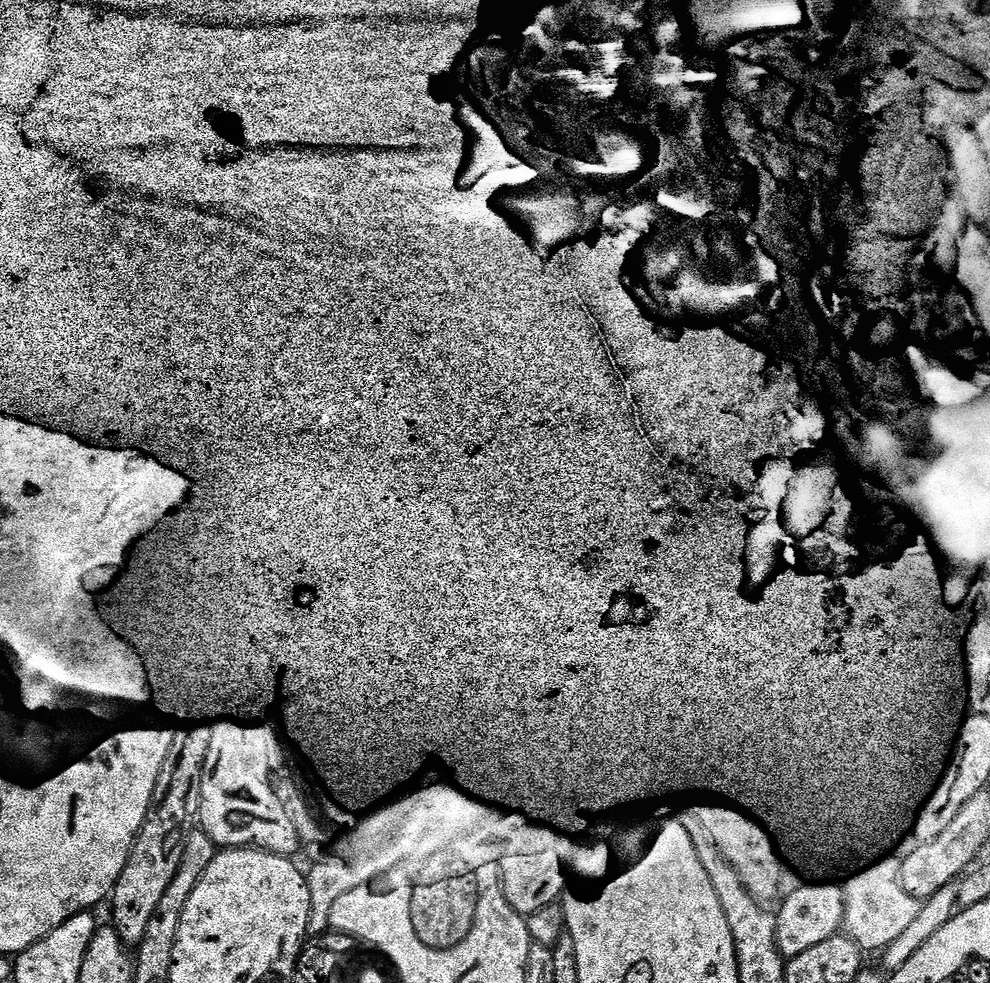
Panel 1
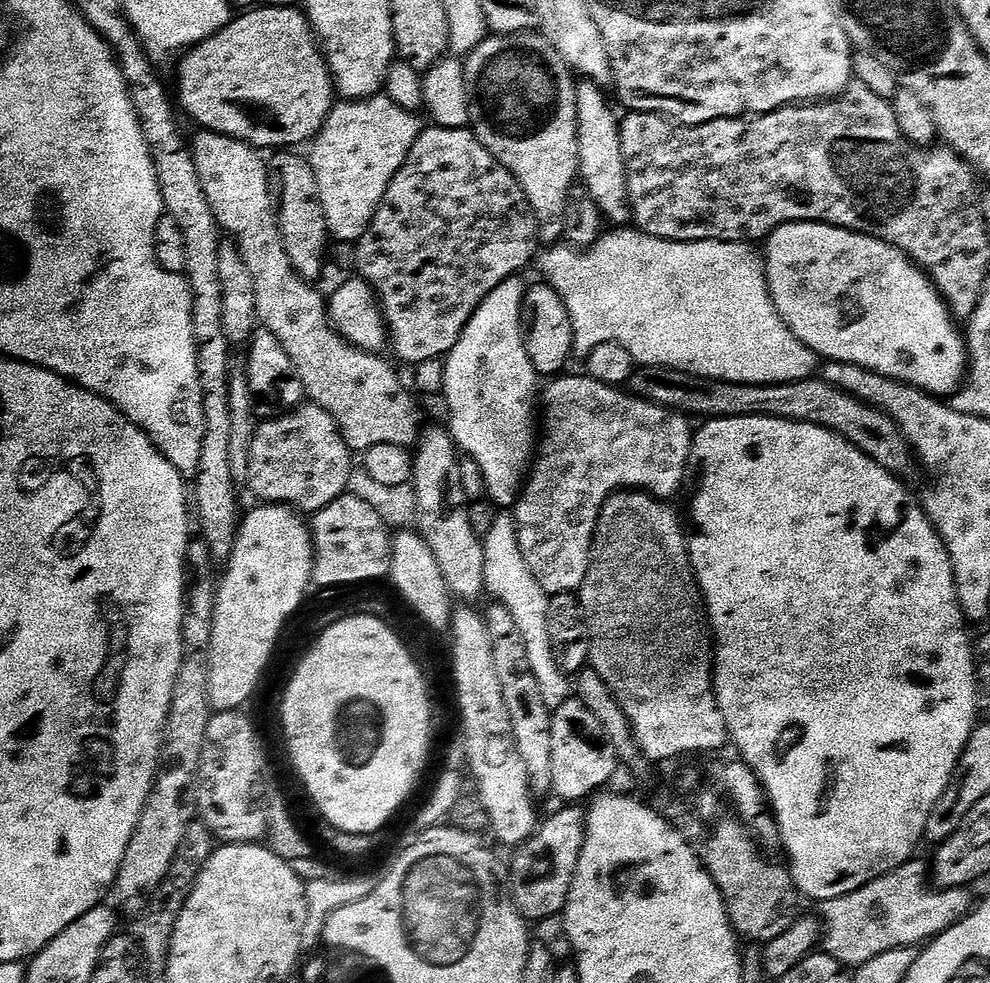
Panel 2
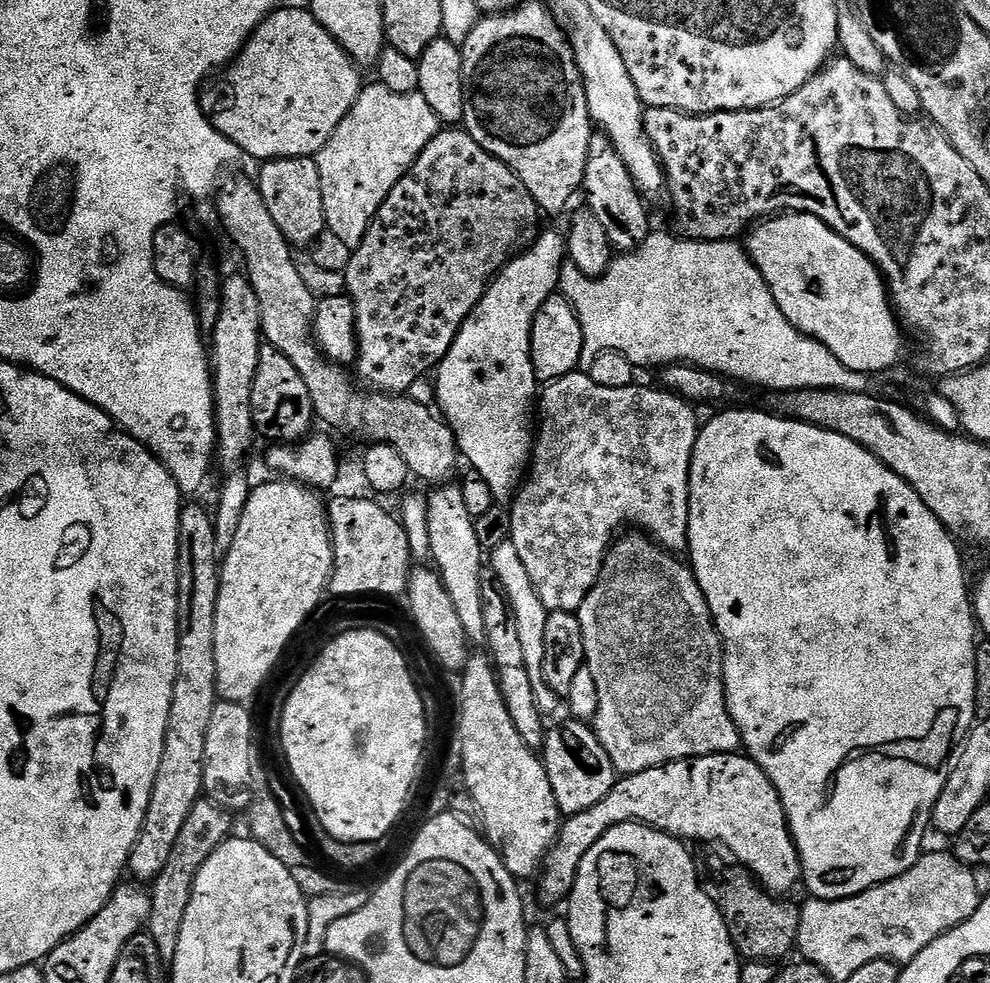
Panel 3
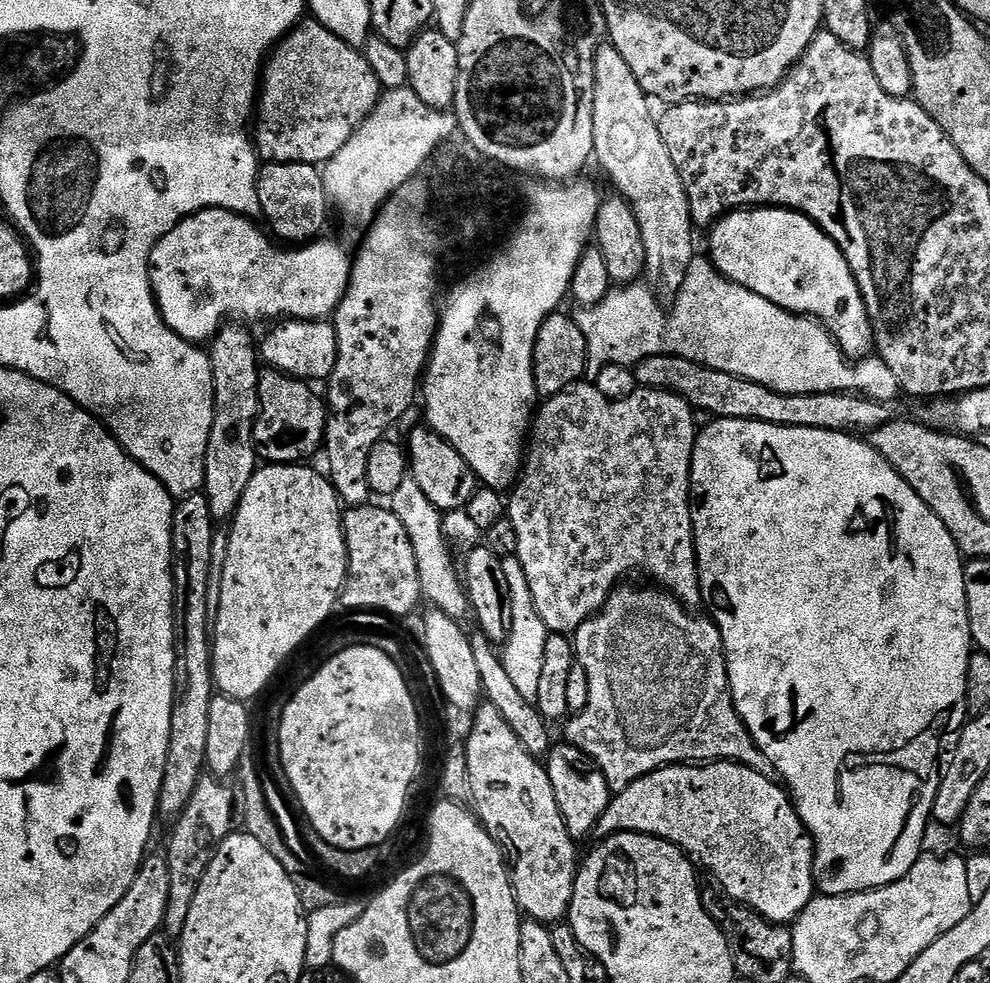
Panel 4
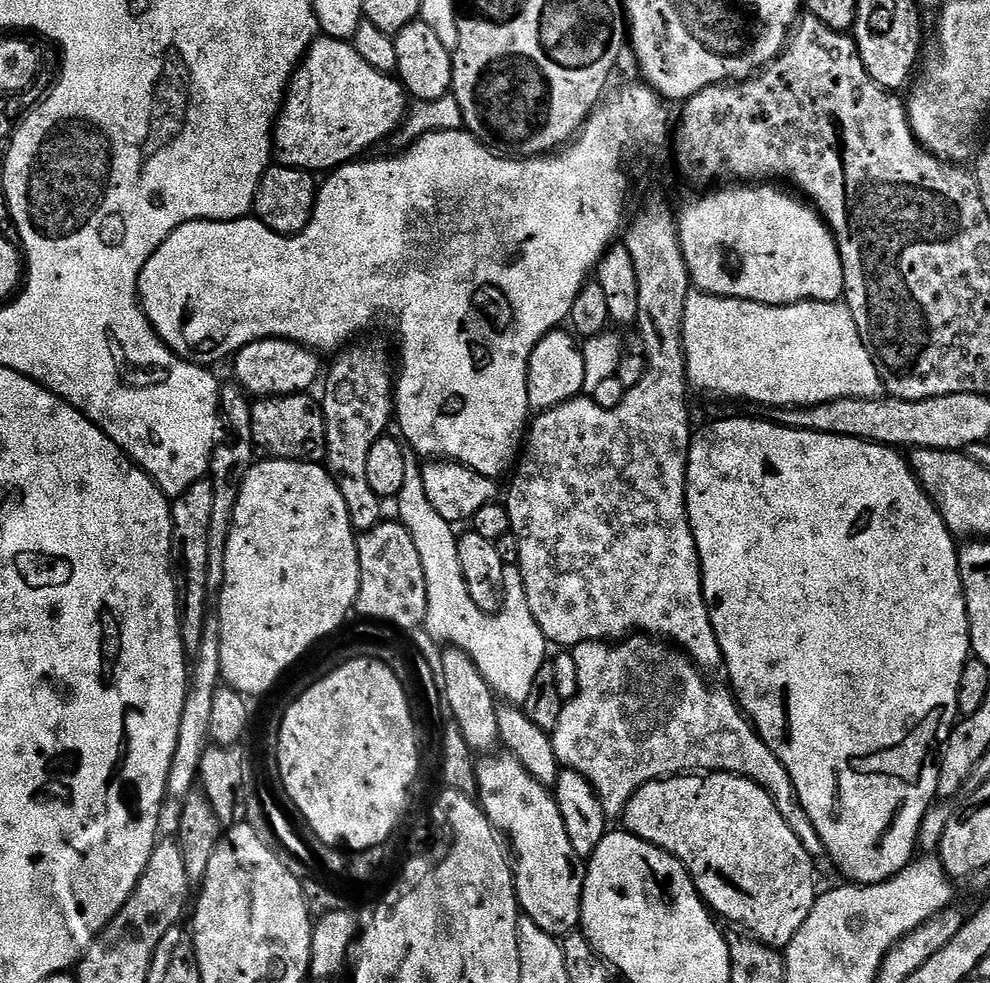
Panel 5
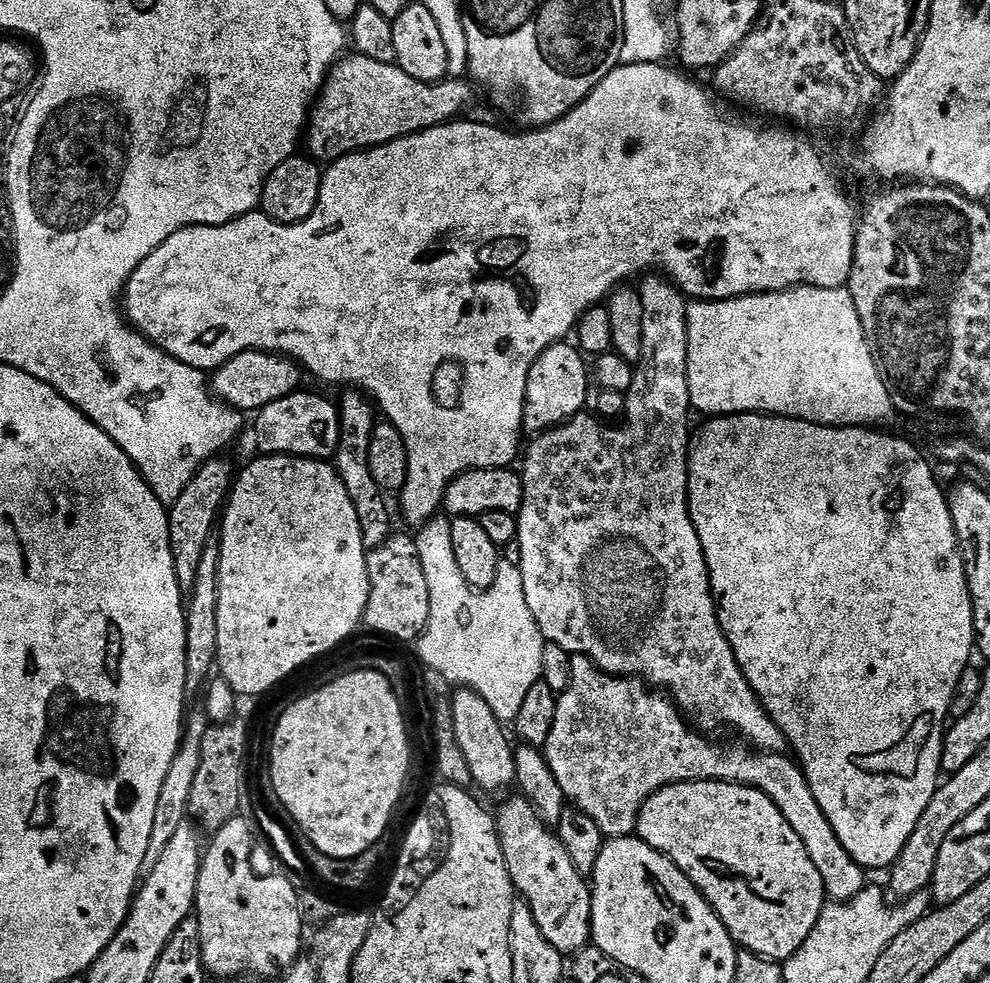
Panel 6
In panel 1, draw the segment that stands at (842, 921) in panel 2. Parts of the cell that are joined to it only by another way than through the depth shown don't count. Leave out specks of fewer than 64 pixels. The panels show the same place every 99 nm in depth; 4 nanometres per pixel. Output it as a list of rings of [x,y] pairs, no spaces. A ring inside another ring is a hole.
[[[876,862],[873,868],[865,870],[861,876],[853,878],[849,884],[846,884],[844,893],[844,901],[846,902],[846,914],[844,915],[844,928],[846,929],[847,939],[852,940],[865,953],[879,953],[881,950],[887,950],[891,944],[898,942],[898,938],[902,938],[906,934],[906,930],[910,930],[910,926],[914,926],[920,919],[922,911],[921,901],[916,900],[910,894],[906,894],[906,886],[902,886],[902,874],[900,873],[900,864],[880,864],[884,862]]]

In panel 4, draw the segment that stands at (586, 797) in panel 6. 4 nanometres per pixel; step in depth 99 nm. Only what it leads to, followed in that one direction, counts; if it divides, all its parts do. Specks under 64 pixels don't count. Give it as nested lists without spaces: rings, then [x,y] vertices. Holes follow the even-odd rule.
[[[632,582],[613,588],[599,612],[574,633],[576,659],[590,678],[590,690],[586,706],[567,721],[567,743],[578,746],[600,767],[613,793],[670,764],[731,760],[775,777],[770,758],[758,750],[732,701],[720,627],[707,615],[695,616],[683,600],[659,586],[639,588],[628,583]]]

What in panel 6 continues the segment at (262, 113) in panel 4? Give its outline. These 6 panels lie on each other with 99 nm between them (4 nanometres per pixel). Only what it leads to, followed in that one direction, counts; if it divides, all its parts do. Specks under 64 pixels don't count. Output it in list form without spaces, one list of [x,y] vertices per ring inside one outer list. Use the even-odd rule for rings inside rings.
[[[359,54],[345,55],[328,71],[324,87],[312,106],[306,129],[307,155],[317,162],[331,162],[435,124],[447,124],[457,119],[471,102],[471,87],[464,78],[445,78],[439,84],[418,82],[418,78],[410,78],[396,63],[374,62],[374,58]]]

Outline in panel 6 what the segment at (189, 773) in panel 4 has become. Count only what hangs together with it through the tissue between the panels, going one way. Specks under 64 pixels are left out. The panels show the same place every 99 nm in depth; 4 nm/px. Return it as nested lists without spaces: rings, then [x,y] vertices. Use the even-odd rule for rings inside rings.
[[[225,458],[207,460],[190,478],[186,490],[168,508],[168,525],[170,526],[170,550],[174,554],[174,574],[181,589],[191,590],[194,580],[198,578],[198,566],[202,563],[202,550],[206,542],[218,528],[218,517],[225,507],[234,483],[232,464]]]

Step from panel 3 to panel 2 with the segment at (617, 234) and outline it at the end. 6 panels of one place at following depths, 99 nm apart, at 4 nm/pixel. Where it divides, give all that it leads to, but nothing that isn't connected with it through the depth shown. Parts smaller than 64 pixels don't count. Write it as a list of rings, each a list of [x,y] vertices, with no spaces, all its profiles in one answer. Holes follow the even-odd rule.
[[[584,78],[577,83],[578,102],[578,158],[580,159],[579,179],[583,187],[594,198],[605,221],[612,226],[624,226],[632,220],[632,205],[628,199],[628,175],[626,162],[622,158],[620,120],[608,105],[608,96],[603,87]]]

